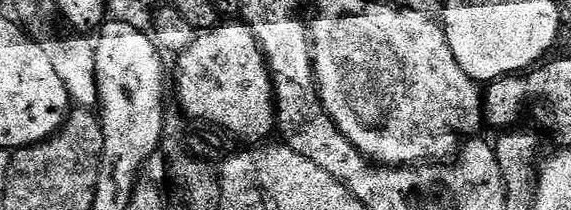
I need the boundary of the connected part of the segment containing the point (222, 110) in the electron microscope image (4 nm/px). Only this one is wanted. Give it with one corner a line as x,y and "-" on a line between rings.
219,22
196,35
195,41
185,51
178,53
177,75
178,100
184,113
192,121
208,120
247,142
263,142
275,128
275,92
271,89
271,72
267,60
259,49
259,40
247,24
224,24

